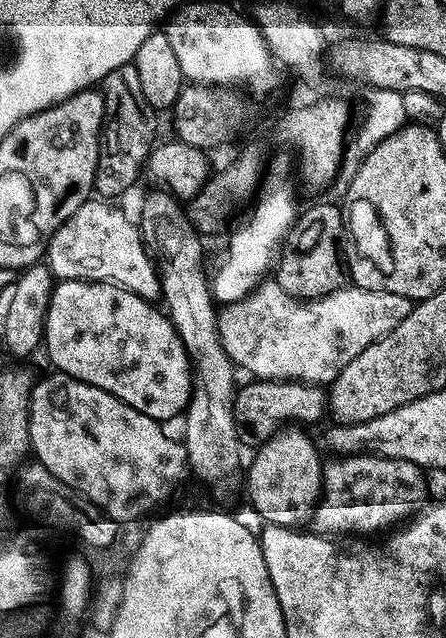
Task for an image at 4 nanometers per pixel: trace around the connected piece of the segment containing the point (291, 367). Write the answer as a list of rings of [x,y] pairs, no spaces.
[[[263,279],[243,300],[224,304],[218,310],[219,342],[225,347],[225,355],[229,355],[232,365],[242,372],[244,369],[251,373],[247,375],[260,381],[330,383],[351,360],[365,351],[365,347],[393,331],[393,327],[397,327],[397,323],[409,315],[412,304],[411,298],[405,295],[393,295],[393,291],[359,289],[353,283],[342,289],[334,289],[324,297],[303,300],[288,295],[275,280]]]

